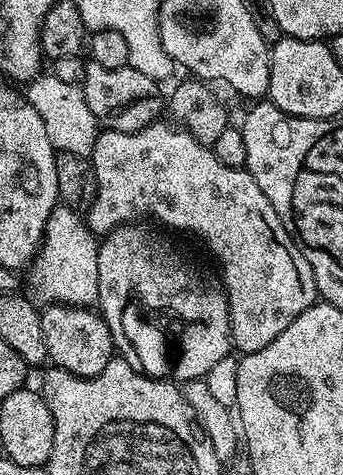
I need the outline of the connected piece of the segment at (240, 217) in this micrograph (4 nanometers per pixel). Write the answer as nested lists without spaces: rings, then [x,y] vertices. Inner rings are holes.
[[[159,120],[131,134],[103,129],[88,157],[96,176],[96,200],[92,200],[90,209],[84,214],[90,231],[96,236],[105,236],[117,226],[153,220],[163,222],[158,223],[163,227],[171,226],[174,230],[195,234],[222,265],[220,285],[226,291],[230,341],[235,351],[242,354],[260,352],[260,348],[272,344],[272,340],[276,340],[276,336],[280,336],[300,312],[314,305],[318,289],[312,268],[292,236],[288,236],[280,216],[276,216],[276,208],[268,204],[268,196],[260,192],[260,184],[256,184],[244,168],[228,168],[220,164],[211,147],[200,144],[181,126],[170,120]]]

